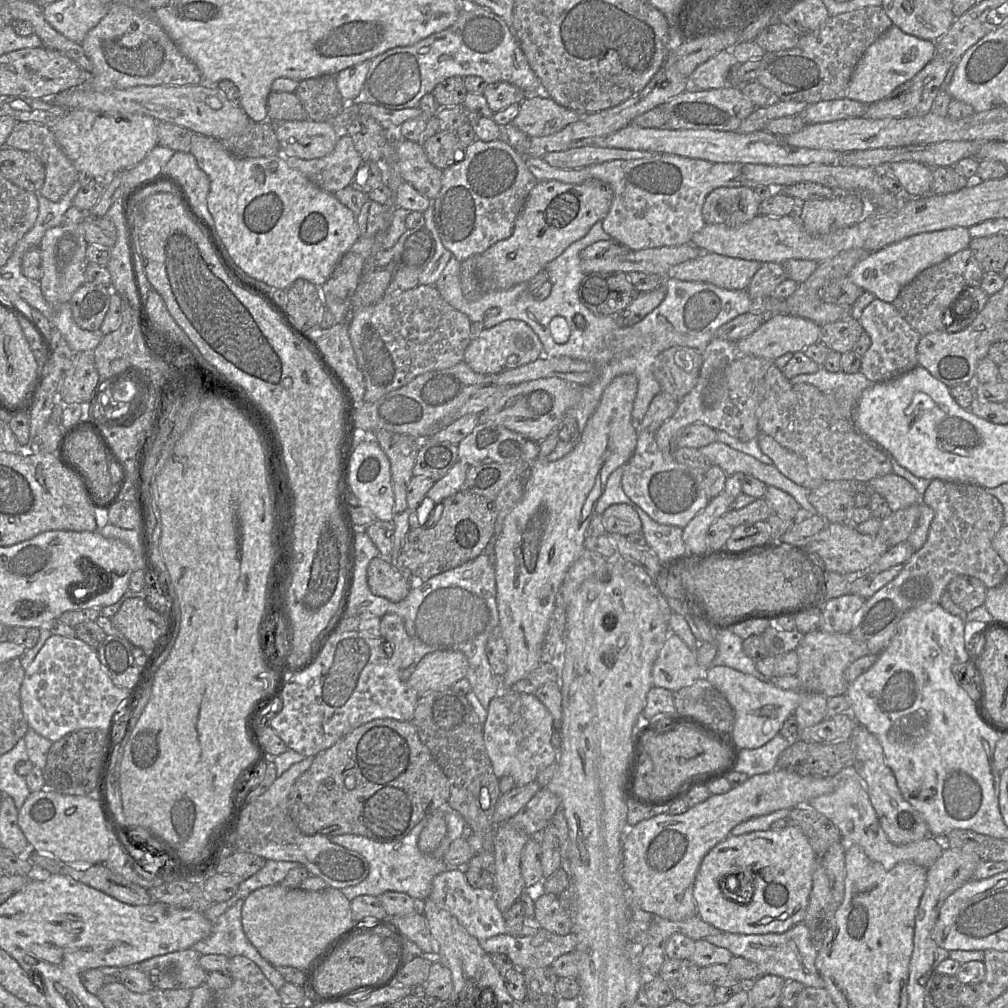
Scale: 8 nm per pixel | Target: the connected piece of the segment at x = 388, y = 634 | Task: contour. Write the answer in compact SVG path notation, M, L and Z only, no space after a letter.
M385 614L380 621L381 638L384 640L382 649L391 662L399 669L406 669L414 663L414 645L411 637L408 635L404 620L397 614Z

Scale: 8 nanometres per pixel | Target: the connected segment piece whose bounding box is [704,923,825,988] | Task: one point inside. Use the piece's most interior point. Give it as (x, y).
(790, 955)

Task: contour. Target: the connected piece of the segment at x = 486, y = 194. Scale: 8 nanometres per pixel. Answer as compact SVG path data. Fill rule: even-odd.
M476 139L464 147L458 161L442 171L441 189L430 203L433 207L435 228L444 247L462 262L471 256L481 254L496 242L508 238L537 182L525 164L525 156L500 139L488 142Z

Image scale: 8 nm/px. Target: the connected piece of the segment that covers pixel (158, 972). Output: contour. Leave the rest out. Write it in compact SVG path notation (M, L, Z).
M192 948L156 956L141 962L137 967L146 974L154 988L196 989L206 982L208 972L200 964L201 954Z

